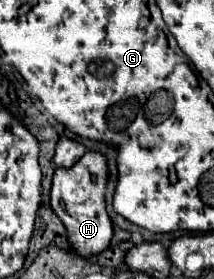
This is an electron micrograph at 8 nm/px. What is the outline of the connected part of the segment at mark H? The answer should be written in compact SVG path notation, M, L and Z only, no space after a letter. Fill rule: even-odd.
M86 153L74 167L56 169L52 179L50 203L54 213L66 227L70 251L82 257L102 253L112 239L112 221L104 207L104 187L108 181L108 165L100 153Z

